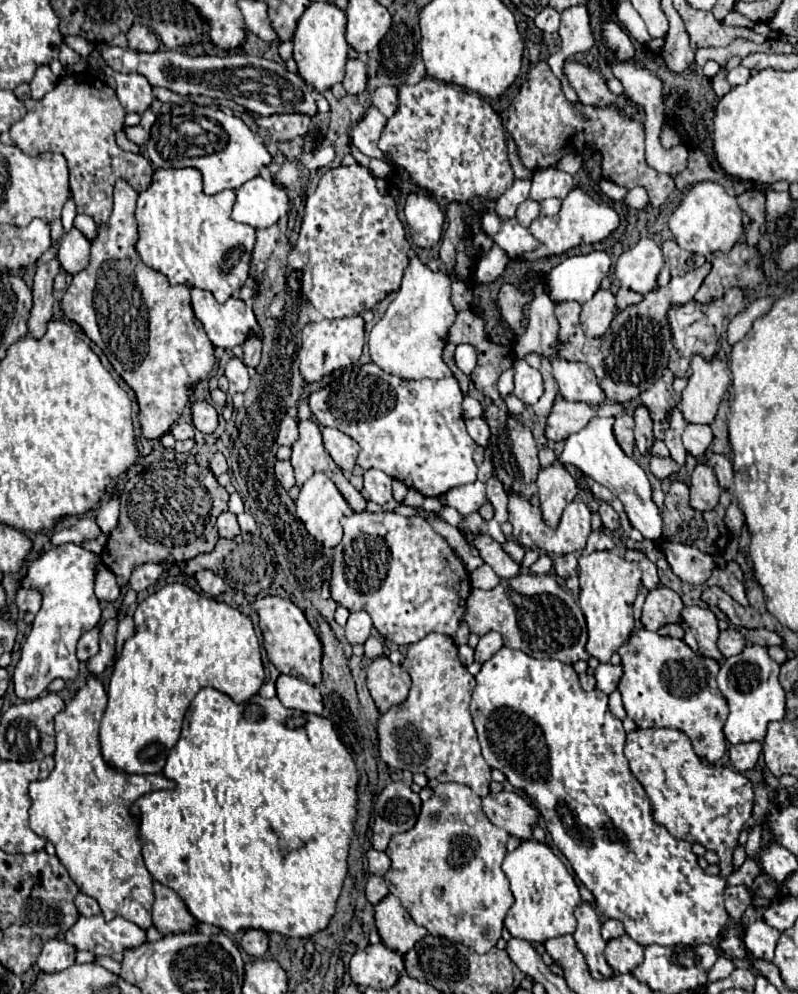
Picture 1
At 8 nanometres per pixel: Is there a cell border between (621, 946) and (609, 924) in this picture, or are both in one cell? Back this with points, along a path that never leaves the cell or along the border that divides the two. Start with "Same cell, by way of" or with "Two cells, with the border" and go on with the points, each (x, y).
Two cells, with the border (607, 942), (611, 941), (612, 939), (615, 939), (616, 937), (621, 937), (625, 934)

